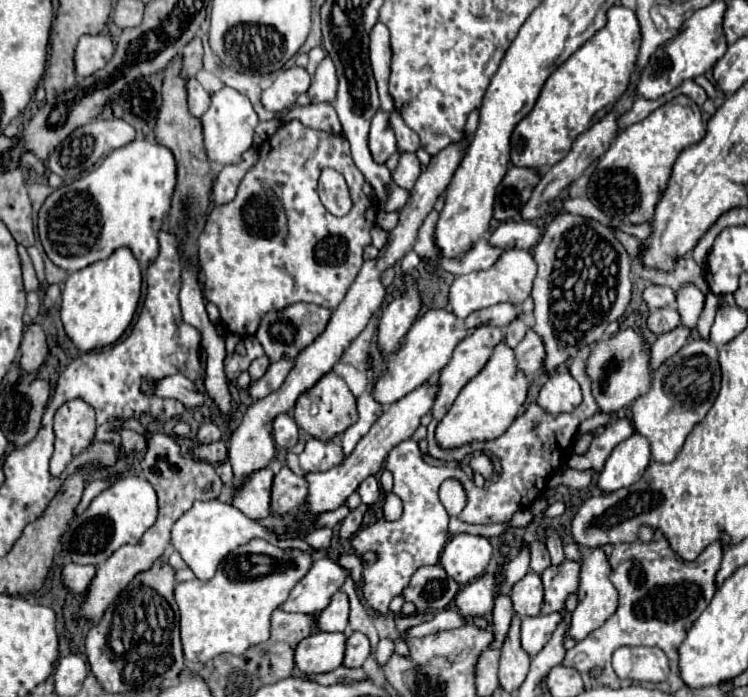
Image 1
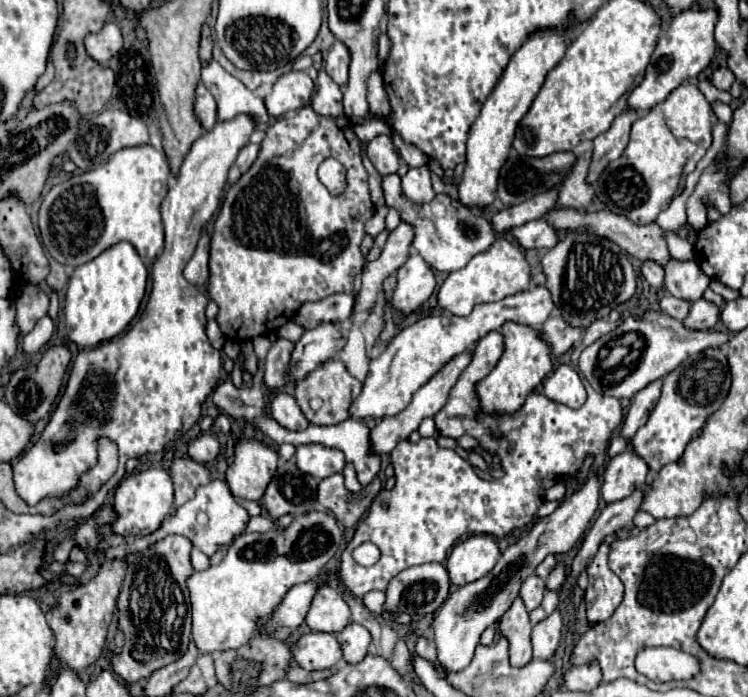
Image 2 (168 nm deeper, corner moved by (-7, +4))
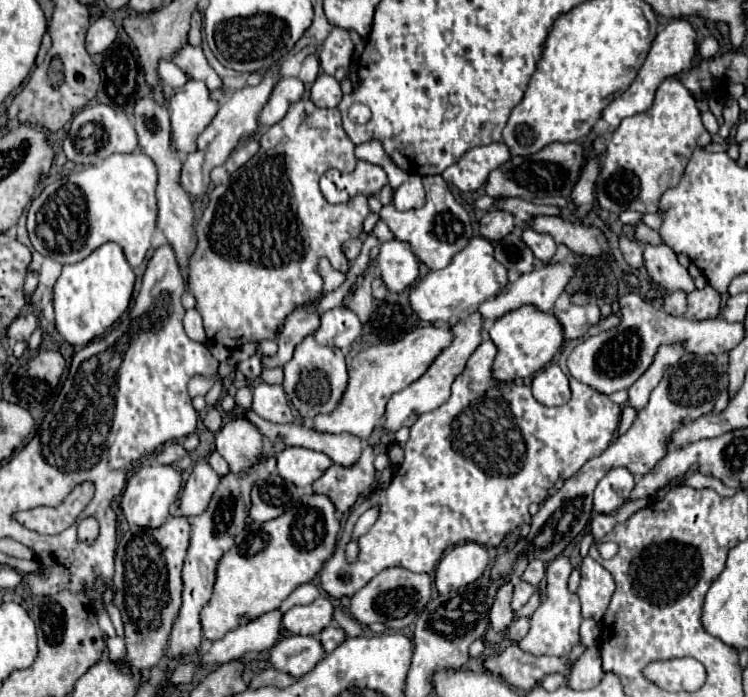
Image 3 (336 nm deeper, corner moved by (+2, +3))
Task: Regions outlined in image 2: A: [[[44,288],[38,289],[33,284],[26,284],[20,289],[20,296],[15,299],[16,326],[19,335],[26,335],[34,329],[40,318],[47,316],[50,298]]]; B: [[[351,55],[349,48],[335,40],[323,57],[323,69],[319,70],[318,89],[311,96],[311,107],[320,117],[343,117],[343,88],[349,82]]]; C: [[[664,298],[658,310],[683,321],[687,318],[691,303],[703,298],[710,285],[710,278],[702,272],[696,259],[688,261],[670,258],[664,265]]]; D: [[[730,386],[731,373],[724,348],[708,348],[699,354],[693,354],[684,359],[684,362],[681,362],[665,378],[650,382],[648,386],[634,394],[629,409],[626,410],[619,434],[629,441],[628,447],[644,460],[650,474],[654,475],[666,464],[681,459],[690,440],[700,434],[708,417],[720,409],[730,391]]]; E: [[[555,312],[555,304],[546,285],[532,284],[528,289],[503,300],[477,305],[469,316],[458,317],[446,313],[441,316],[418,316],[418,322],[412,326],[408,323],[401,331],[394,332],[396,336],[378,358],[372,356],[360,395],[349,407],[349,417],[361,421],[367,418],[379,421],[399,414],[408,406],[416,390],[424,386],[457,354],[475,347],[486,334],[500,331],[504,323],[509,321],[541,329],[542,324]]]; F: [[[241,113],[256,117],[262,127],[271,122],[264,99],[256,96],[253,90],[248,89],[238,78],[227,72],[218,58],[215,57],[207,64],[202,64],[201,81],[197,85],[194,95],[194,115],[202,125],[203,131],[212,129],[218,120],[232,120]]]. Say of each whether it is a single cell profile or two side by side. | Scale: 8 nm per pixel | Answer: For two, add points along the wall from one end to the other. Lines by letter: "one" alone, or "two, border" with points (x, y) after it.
A: one
B: two, border (323, 68), (332, 79), (342, 88)
C: two, border (664, 292), (666, 291), (675, 297), (686, 299), (690, 303)
D: two, border (663, 378), (660, 394), (655, 405), (649, 411), (647, 420), (633, 434), (630, 441)
E: one
F: two, border (199, 82), (214, 98), (218, 119)

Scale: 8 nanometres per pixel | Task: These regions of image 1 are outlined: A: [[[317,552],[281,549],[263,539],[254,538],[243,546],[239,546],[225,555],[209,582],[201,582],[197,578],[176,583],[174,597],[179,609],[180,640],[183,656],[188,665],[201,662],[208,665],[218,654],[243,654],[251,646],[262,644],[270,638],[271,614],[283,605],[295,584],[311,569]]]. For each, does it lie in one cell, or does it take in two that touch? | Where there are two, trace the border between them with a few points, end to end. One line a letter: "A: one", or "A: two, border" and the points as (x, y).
A: one

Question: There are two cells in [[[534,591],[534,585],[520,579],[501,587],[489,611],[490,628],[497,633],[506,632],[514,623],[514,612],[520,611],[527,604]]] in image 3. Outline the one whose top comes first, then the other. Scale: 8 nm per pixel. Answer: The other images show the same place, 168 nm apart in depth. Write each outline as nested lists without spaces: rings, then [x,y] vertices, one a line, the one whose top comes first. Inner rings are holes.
[[[515,579],[513,584],[514,592],[512,595],[511,607],[513,612],[518,612],[525,606],[525,604],[527,604],[531,595],[533,595],[535,586],[520,579]]]
[[[513,582],[506,583],[506,586],[499,589],[496,601],[489,611],[490,628],[497,633],[506,632],[509,626],[514,623],[514,612],[511,607],[513,592]]]

